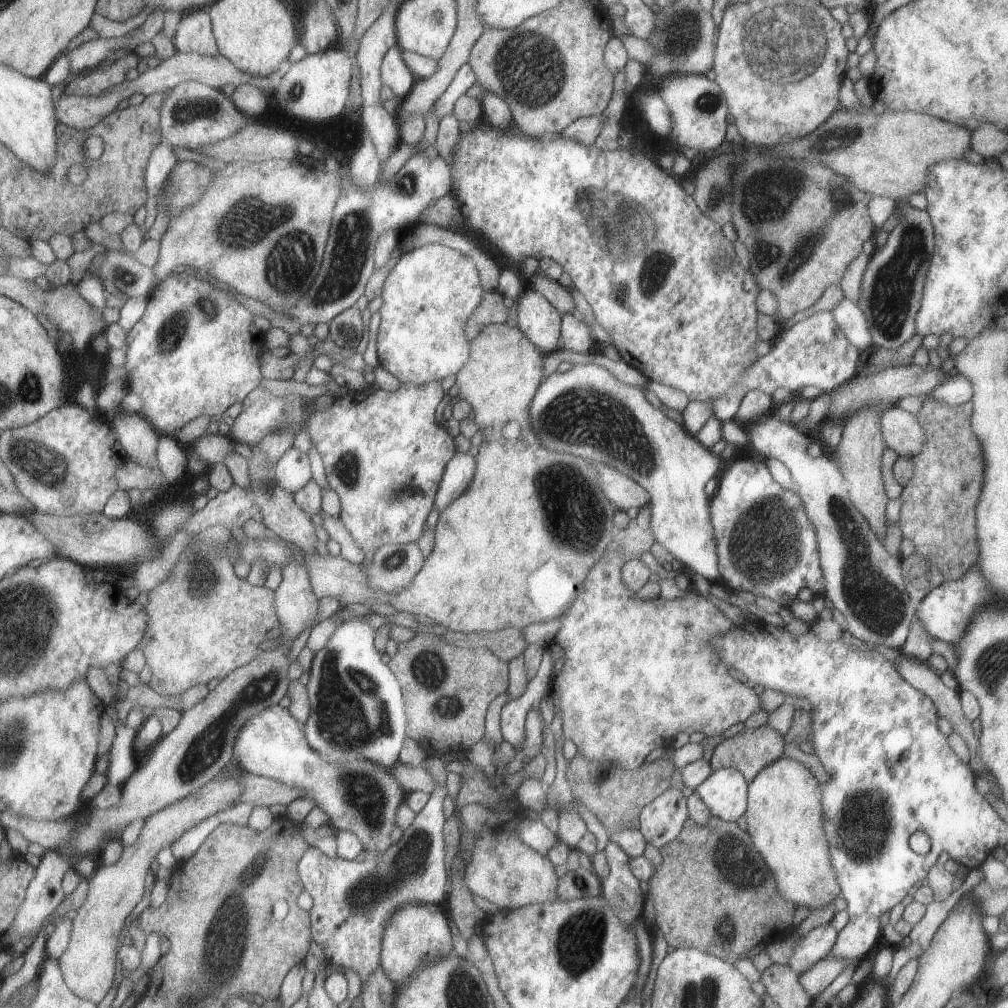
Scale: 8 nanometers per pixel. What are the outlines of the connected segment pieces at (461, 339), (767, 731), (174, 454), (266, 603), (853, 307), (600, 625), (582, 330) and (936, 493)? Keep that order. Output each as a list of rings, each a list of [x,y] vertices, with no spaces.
[[[432,243],[401,255],[382,287],[383,303],[378,310],[381,322],[376,340],[379,364],[401,383],[414,386],[442,382],[444,378],[455,375],[470,358],[466,322],[482,302],[484,291],[477,266],[470,257],[456,249]]]
[[[770,725],[745,728],[713,748],[712,770],[734,767],[749,783],[754,782],[763,768],[784,756],[784,743],[785,738]]]
[[[162,432],[158,434],[156,458],[168,485],[176,484],[188,471],[186,449],[170,434],[162,434]]]
[[[220,524],[208,527],[206,530],[200,530],[196,536],[190,537],[190,542],[182,550],[178,561],[174,565],[174,569],[170,572],[170,576],[156,586],[154,590],[149,592],[149,601],[145,606],[146,613],[148,614],[148,630],[146,630],[144,638],[142,638],[142,642],[138,644],[138,648],[144,653],[147,666],[152,671],[149,686],[158,694],[178,696],[178,694],[182,694],[194,686],[207,685],[212,678],[221,681],[233,670],[254,660],[262,651],[260,649],[260,643],[267,640],[266,633],[279,626],[276,608],[274,608],[275,591],[266,587],[252,586],[247,579],[241,579],[234,573],[233,562],[230,562],[230,558],[228,558],[228,554],[226,554],[226,544],[230,542],[230,538],[233,538],[230,530],[228,530],[226,526],[220,526]]]
[[[842,298],[840,304],[832,308],[832,314],[848,338],[848,342],[856,346],[860,353],[876,349],[875,342],[872,342],[872,334],[868,330],[868,322],[858,303],[852,302],[848,298]]]
[[[606,550],[604,554],[598,558],[596,566],[594,566],[594,568],[590,568],[590,574],[588,574],[588,578],[586,578],[586,582],[584,582],[584,586],[582,586],[582,590],[580,590],[580,596],[578,596],[578,598],[574,598],[574,602],[572,602],[570,606],[566,608],[566,612],[560,616],[560,620],[562,620],[562,626],[560,626],[558,634],[554,636],[554,640],[550,642],[545,651],[550,652],[550,655],[552,656],[553,677],[551,679],[551,689],[549,692],[550,695],[554,694],[559,699],[559,708],[562,718],[562,730],[565,740],[571,740],[574,742],[576,748],[578,749],[578,755],[583,756],[586,760],[591,760],[592,762],[607,761],[608,764],[611,763],[614,766],[620,766],[620,770],[638,770],[642,764],[648,761],[647,756],[651,753],[651,751],[670,747],[670,744],[674,738],[676,738],[678,734],[682,734],[682,732],[688,732],[689,735],[693,732],[702,732],[702,734],[706,734],[707,737],[719,736],[727,728],[730,728],[730,726],[734,726],[734,724],[738,724],[739,722],[745,722],[745,720],[748,720],[748,718],[750,718],[754,712],[758,712],[758,710],[764,710],[764,708],[762,708],[762,700],[760,700],[762,696],[754,692],[754,687],[748,685],[746,682],[742,681],[740,677],[732,673],[726,662],[724,662],[724,660],[722,660],[722,658],[720,658],[720,656],[714,652],[714,648],[710,646],[710,640],[712,640],[714,636],[722,636],[724,632],[728,632],[728,630],[732,630],[732,628],[738,628],[740,624],[735,623],[730,618],[728,618],[721,610],[719,610],[719,608],[715,606],[715,604],[712,603],[711,600],[708,600],[708,598],[702,596],[699,591],[690,590],[693,588],[688,588],[688,594],[686,594],[684,598],[674,598],[674,600],[662,598],[661,595],[647,601],[638,598],[636,596],[636,592],[628,590],[628,588],[626,588],[626,584],[624,584],[624,580],[622,580],[622,566],[624,566],[626,562],[628,562],[628,560],[622,556],[622,552],[612,552],[612,554],[610,554],[610,552]]]
[[[577,313],[562,314],[560,326],[560,348],[587,354],[592,348],[598,348],[596,339],[592,336],[590,327]]]
[[[930,393],[925,395],[922,410],[915,414],[918,422],[926,432],[924,450],[911,457],[913,462],[913,475],[901,492],[902,510],[899,518],[905,538],[912,540],[915,553],[924,556],[928,562],[938,566],[945,580],[956,582],[962,578],[976,560],[978,560],[978,535],[976,530],[976,504],[982,492],[982,478],[984,478],[984,458],[982,446],[972,432],[971,416],[973,402],[961,405],[948,406],[942,402],[934,402]]]

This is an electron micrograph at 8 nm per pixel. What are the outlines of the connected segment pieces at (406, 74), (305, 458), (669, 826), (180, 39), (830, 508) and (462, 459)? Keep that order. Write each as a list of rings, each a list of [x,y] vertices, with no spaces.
[[[399,45],[393,46],[384,55],[381,66],[381,79],[384,86],[392,89],[396,98],[403,99],[408,95],[417,78],[410,72],[407,64],[402,60]]]
[[[290,446],[282,458],[275,464],[275,477],[278,486],[290,494],[306,486],[312,478],[312,469],[308,453],[302,452],[295,446]]]
[[[670,787],[662,796],[644,806],[639,830],[647,844],[662,848],[682,832],[688,817],[687,798],[681,790]]]
[[[208,6],[182,14],[172,38],[181,53],[198,53],[202,56],[219,54]]]
[[[774,413],[762,416],[756,422],[748,424],[745,428],[749,434],[749,444],[760,454],[766,457],[772,456],[780,460],[785,468],[790,470],[793,479],[797,482],[797,492],[802,498],[804,510],[816,528],[818,534],[818,550],[820,552],[820,564],[824,574],[827,596],[832,600],[836,610],[840,610],[848,622],[848,631],[854,638],[866,642],[870,646],[886,646],[900,649],[908,638],[911,625],[916,620],[916,603],[907,593],[901,568],[901,557],[892,556],[876,532],[872,532],[870,522],[856,510],[856,506],[849,497],[849,488],[840,469],[826,453],[819,458],[813,458],[808,454],[808,436],[802,434],[796,425],[786,423]]]
[[[474,450],[467,453],[456,453],[446,464],[442,480],[435,495],[436,510],[442,512],[450,502],[462,496],[470,486],[476,470]]]

